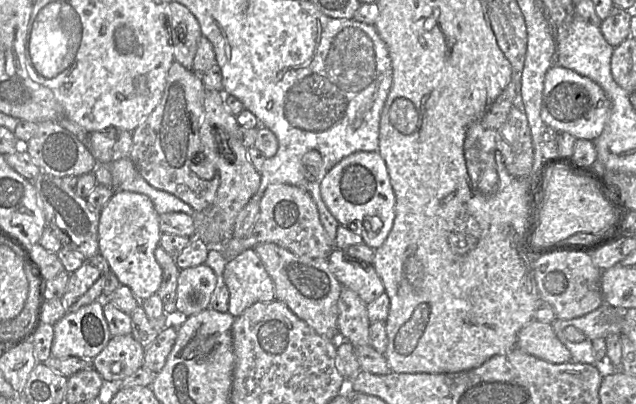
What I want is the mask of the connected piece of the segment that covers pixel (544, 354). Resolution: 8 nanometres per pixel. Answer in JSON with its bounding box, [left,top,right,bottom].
[517,320,571,364]

